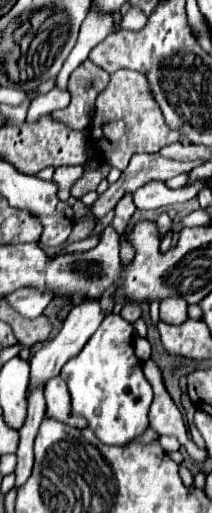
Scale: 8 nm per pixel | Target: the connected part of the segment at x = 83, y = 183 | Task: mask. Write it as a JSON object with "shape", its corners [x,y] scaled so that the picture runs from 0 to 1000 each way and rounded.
{"shape":[[[561,135],[524,142],[505,170],[458,189],[448,224],[420,240],[420,251],[401,255],[410,255],[410,271],[429,275],[429,287],[458,298],[467,326],[458,329],[401,326],[392,341],[335,365],[335,384],[354,388],[363,388],[363,376],[448,372],[458,361],[514,341],[524,326],[580,333],[599,314],[637,298],[750,298],[750,290],[769,290],[778,283],[882,275],[873,263],[788,248],[759,212],[741,209],[741,201],[722,197],[703,181],[684,146],[646,138],[608,138],[608,135]]]}

